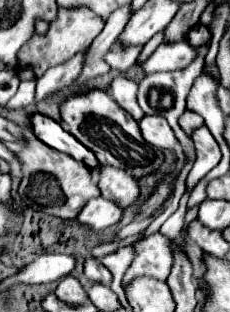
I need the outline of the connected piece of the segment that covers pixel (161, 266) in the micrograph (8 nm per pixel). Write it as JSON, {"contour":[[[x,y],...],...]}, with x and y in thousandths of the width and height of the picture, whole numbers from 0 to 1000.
{"contour":[[[665,750],[596,782],[596,814],[578,846],[535,885],[535,910],[604,878],[639,878],[687,897],[722,901],[752,849],[752,808],[739,772],[709,750]]]}

